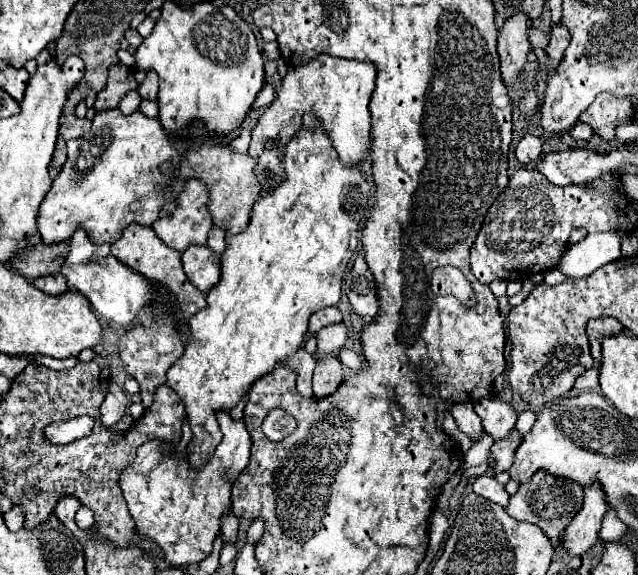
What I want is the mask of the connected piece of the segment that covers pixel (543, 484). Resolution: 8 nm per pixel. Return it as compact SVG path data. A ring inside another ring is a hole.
M540 470L532 480L520 484L520 490L510 498L510 506L506 512L520 522L540 526L550 540L558 540L560 532L570 524L570 520L580 512L580 508L582 508L582 488L578 482L556 478Z

